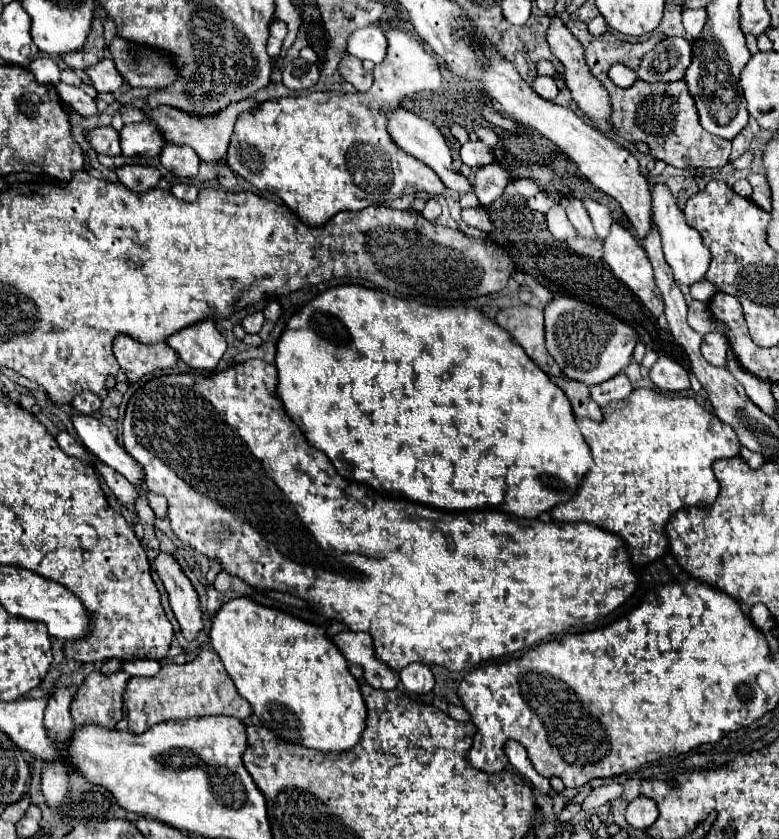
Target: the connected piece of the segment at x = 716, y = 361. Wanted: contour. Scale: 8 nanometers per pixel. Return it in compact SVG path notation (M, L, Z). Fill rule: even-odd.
M710 332L702 340L702 356L712 364L726 368L728 364L728 342L720 332Z

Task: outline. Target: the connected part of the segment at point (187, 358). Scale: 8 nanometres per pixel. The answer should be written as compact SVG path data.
M212 320L188 326L166 342L192 370L214 370L226 352L226 340Z

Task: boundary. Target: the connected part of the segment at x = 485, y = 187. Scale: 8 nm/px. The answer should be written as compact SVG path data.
M498 162L480 166L474 176L474 192L478 196L478 202L482 206L492 204L504 192L508 182L510 182L510 176L504 170L504 166L500 166Z

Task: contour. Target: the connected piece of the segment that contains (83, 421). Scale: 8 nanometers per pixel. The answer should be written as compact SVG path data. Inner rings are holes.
M76 414L72 420L80 440L84 446L106 466L114 468L118 474L122 474L132 484L144 482L144 470L142 466L126 452L126 448L116 440L116 436L108 430L108 426L98 420L96 416L84 416Z

